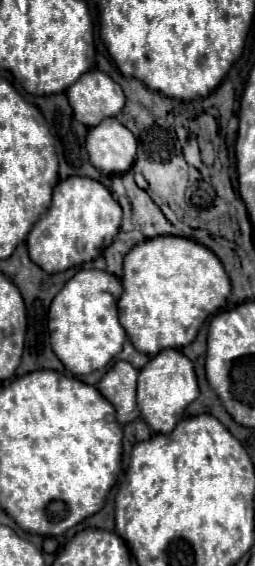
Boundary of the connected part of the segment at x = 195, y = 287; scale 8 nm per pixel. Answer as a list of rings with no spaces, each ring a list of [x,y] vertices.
[[[158,236],[134,246],[124,258],[124,294],[118,302],[120,324],[136,350],[156,356],[162,348],[184,348],[194,342],[210,314],[226,310],[230,278],[206,246],[180,238]]]

